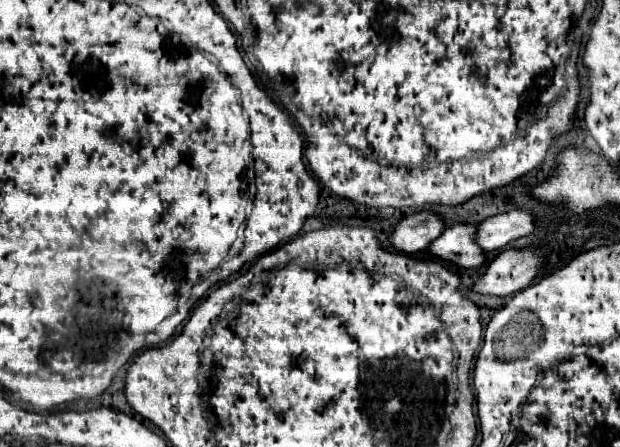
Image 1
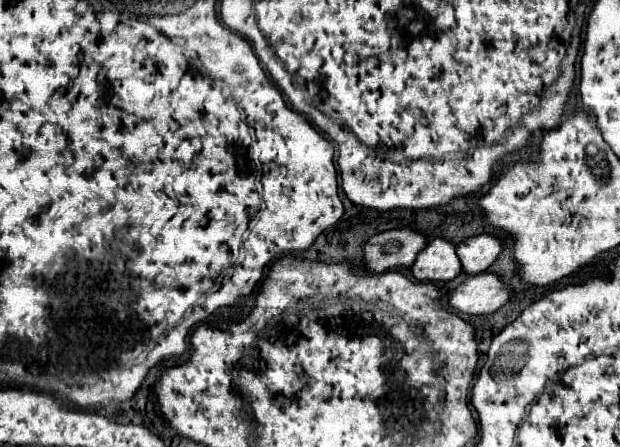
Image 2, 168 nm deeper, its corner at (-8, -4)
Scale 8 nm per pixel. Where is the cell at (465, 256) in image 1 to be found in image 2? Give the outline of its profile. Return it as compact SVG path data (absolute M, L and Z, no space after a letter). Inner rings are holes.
M433 239L415 259L411 267L413 277L419 281L449 281L455 279L463 267L457 249L447 239Z

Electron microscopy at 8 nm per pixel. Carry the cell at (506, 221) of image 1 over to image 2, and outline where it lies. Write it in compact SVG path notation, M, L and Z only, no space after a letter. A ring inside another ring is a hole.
M481 233L481 235L465 239L463 243L457 245L459 259L463 263L463 271L469 275L487 271L487 267L503 251L503 245L505 245L505 239L493 233Z

